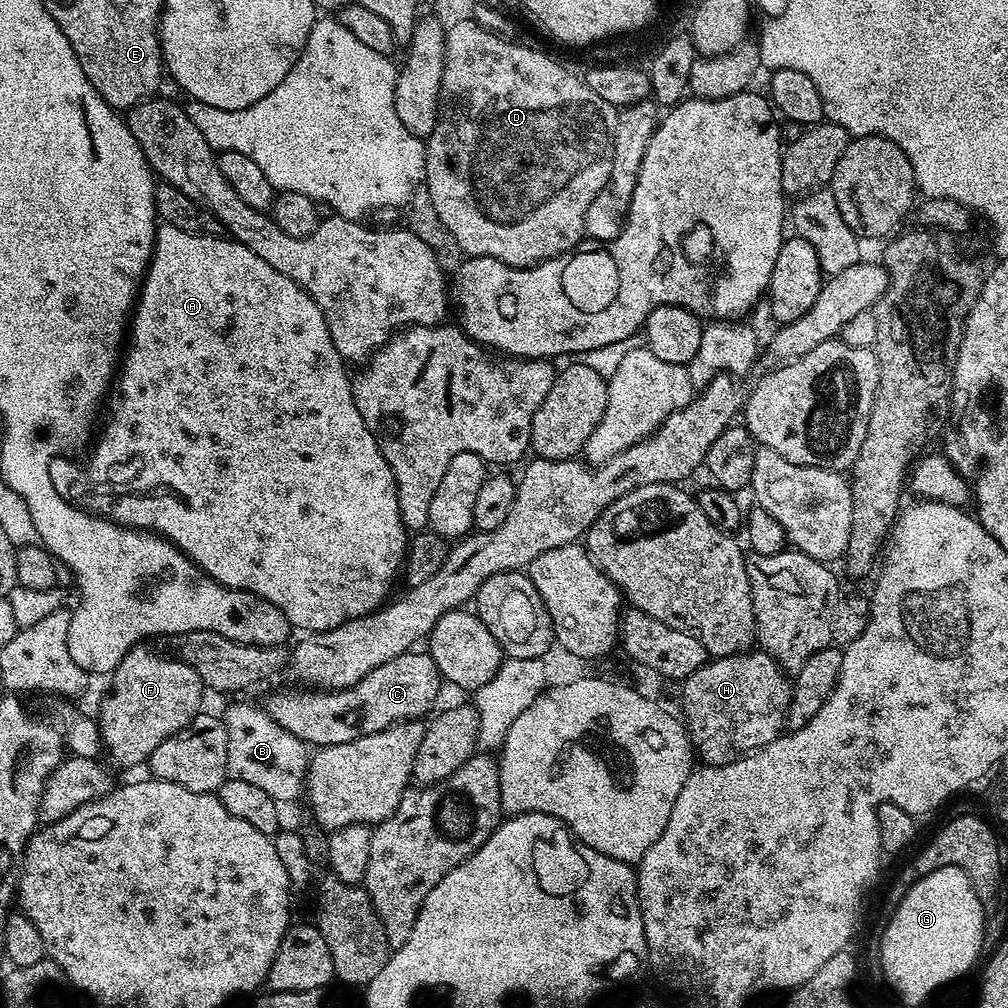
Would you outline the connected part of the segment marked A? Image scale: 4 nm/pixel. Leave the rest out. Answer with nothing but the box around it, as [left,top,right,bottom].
[48,223,410,634]

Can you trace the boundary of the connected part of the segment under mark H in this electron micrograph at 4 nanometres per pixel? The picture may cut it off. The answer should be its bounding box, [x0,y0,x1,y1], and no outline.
[682,650,792,765]

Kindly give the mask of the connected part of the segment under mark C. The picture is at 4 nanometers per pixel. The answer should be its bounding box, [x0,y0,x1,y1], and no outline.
[262,650,442,748]

